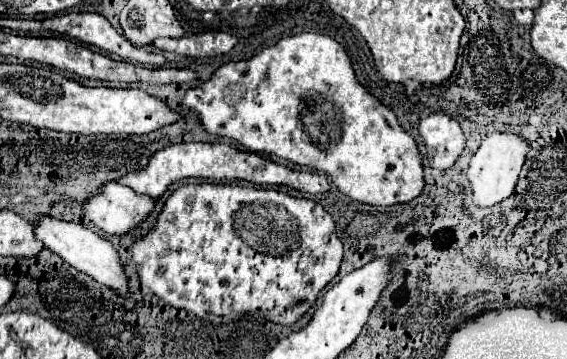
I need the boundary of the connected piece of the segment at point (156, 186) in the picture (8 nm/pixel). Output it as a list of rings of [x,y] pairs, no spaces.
[[[186,142],[186,144],[176,144],[166,150],[156,152],[156,156],[150,160],[148,168],[142,172],[132,172],[126,174],[120,184],[130,186],[134,192],[140,192],[144,196],[160,198],[170,184],[184,180],[184,178],[212,178],[212,180],[244,180],[250,184],[274,184],[274,186],[288,186],[300,192],[310,192],[310,194],[324,194],[328,192],[328,182],[324,174],[314,174],[314,172],[300,172],[286,168],[282,164],[276,164],[268,158],[262,158],[256,152],[250,150],[238,150],[230,144],[204,144],[204,142]]]

